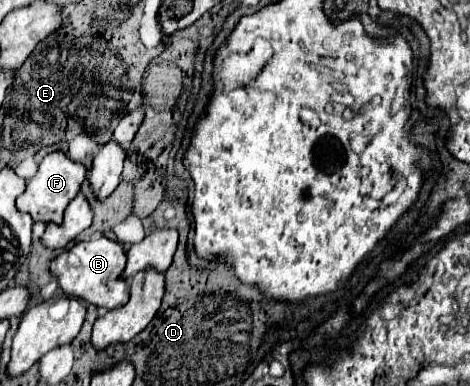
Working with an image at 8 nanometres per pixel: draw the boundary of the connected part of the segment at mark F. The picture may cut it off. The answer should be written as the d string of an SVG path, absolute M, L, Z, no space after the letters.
M62 150L50 152L50 154L40 162L40 168L38 168L36 176L28 182L26 192L24 192L22 196L18 196L16 206L20 208L20 212L28 212L34 220L60 224L68 202L80 192L80 186L82 186L82 182L84 182L84 178L86 178L86 172L88 172L88 170L86 170L82 164L70 160Z

